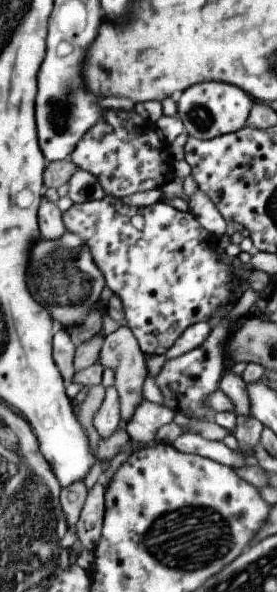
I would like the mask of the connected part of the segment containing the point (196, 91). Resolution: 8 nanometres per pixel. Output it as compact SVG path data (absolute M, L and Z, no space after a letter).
M217 81L199 82L175 95L176 114L187 136L199 140L233 133L245 126L253 99L237 86Z

